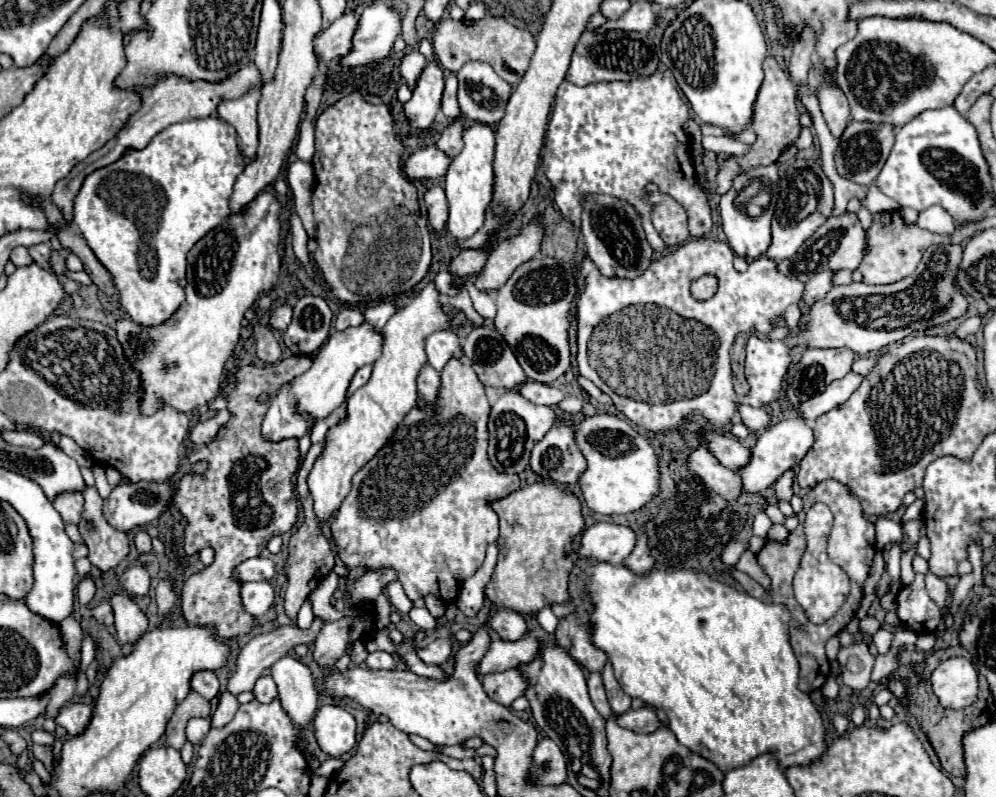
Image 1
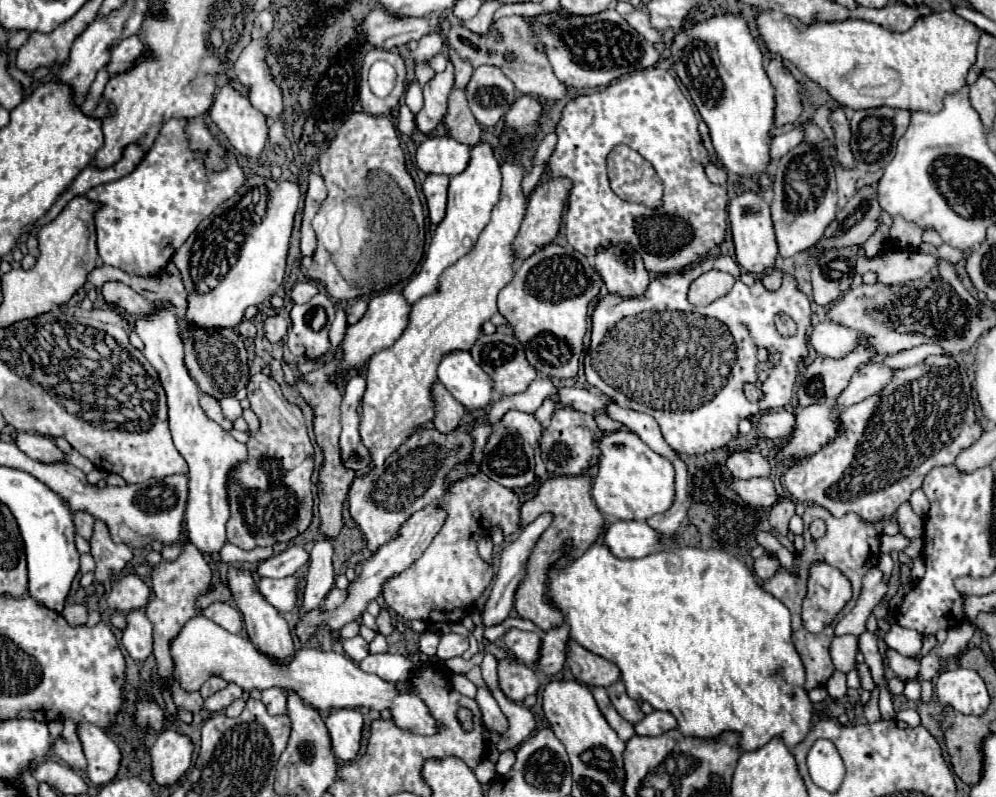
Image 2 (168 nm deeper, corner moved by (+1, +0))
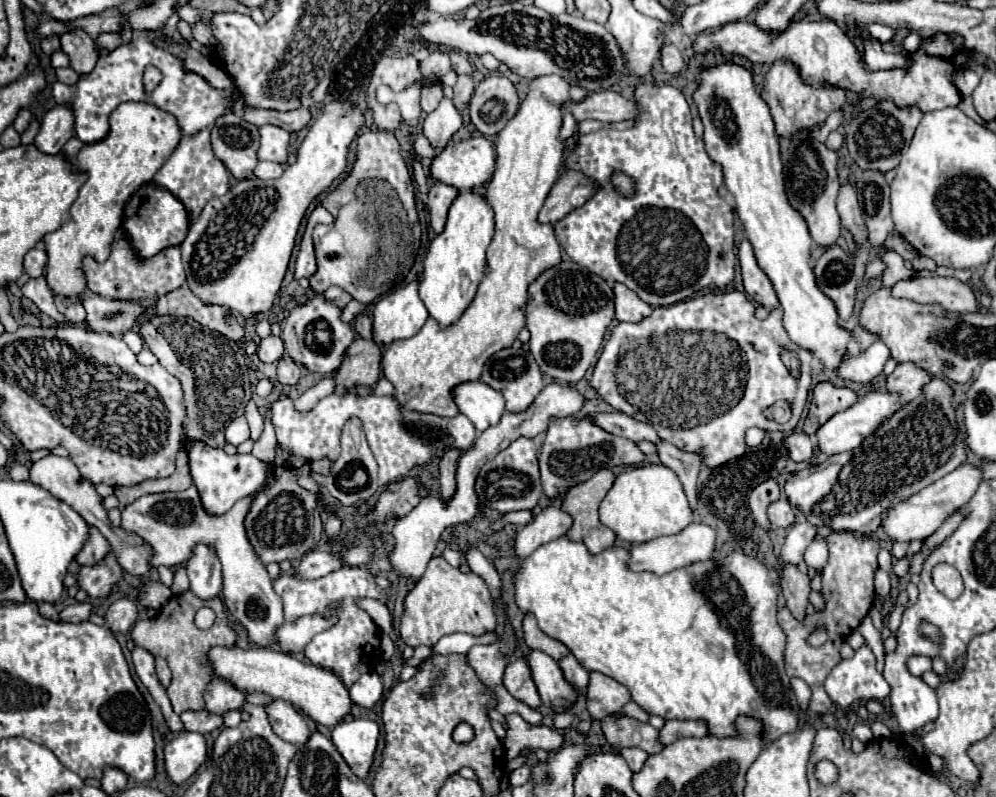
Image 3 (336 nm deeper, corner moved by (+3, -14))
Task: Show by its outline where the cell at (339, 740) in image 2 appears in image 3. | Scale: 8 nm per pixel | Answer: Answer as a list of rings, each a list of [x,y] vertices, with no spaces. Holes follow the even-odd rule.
[[[371,719],[341,721],[333,727],[331,739],[351,771],[359,779],[365,779],[373,765],[373,755],[379,741],[379,725]]]

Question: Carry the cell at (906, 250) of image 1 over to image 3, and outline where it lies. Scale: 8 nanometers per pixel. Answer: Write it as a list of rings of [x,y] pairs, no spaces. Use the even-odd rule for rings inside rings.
[[[913,277],[893,285],[893,295],[915,303],[937,303],[951,313],[977,313],[979,303],[969,285],[951,277]]]

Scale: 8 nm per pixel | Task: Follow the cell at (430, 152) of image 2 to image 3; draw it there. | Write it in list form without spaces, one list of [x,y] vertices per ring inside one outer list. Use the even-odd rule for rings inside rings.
[[[479,135],[447,145],[431,163],[431,175],[459,191],[481,187],[495,171],[495,147]]]

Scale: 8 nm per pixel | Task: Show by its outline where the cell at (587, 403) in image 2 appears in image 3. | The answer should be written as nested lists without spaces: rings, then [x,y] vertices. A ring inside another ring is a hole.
[[[595,413],[591,415],[599,427],[603,427],[609,433],[633,439],[633,441],[651,441],[659,443],[657,431],[649,423],[641,423],[625,413]]]

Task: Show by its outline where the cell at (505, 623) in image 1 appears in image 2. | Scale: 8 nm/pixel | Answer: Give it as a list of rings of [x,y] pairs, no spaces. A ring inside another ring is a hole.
[[[509,629],[503,637],[505,647],[523,663],[533,665],[535,657],[539,655],[539,635],[521,631],[521,629]]]

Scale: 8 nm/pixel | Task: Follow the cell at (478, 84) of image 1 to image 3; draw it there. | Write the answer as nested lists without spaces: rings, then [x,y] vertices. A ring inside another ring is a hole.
[[[501,75],[485,77],[469,101],[473,125],[487,137],[495,137],[519,109],[515,85]]]

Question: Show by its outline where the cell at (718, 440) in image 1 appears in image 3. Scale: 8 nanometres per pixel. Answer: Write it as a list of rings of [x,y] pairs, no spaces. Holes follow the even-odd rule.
[[[769,479],[769,483],[761,483],[761,487],[755,487],[753,493],[749,495],[749,507],[755,517],[755,523],[767,533],[773,531],[773,525],[767,517],[767,507],[779,499],[781,499],[781,489],[773,479]]]

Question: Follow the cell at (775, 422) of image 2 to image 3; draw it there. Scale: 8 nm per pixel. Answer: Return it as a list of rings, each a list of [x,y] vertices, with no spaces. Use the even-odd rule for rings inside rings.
[[[791,433],[783,443],[785,443],[787,451],[789,451],[789,457],[795,463],[803,463],[803,461],[811,459],[811,455],[815,451],[815,445],[813,445],[811,437],[805,435],[805,433]]]

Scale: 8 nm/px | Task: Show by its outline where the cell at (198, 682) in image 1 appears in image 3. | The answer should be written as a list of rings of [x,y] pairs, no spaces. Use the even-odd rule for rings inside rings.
[[[213,677],[205,689],[207,711],[217,713],[217,715],[225,715],[231,709],[241,711],[245,701],[247,701],[247,693],[221,677]]]

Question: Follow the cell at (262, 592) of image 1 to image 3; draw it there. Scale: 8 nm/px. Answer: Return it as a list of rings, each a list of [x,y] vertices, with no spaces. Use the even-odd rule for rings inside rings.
[[[345,567],[341,571],[333,571],[319,579],[299,579],[295,575],[279,575],[275,581],[277,595],[283,597],[285,622],[291,623],[305,615],[335,615],[337,621],[327,629],[327,653],[325,659],[309,659],[313,665],[333,671],[345,687],[351,687],[363,673],[371,673],[381,661],[381,649],[375,643],[381,641],[381,631],[375,621],[357,607],[359,599],[377,599],[381,603],[389,603],[391,583],[381,575],[371,575],[365,567]]]

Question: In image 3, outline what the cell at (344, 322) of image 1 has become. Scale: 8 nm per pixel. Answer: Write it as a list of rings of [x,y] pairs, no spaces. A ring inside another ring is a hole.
[[[359,315],[355,319],[353,327],[359,333],[359,337],[363,337],[363,339],[371,339],[373,337],[373,323],[371,323],[371,319],[367,315]]]

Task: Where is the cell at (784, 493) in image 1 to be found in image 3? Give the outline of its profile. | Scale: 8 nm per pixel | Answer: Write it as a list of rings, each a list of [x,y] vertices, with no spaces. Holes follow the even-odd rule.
[[[793,565],[783,567],[783,597],[787,601],[787,609],[793,613],[797,621],[805,619],[805,609],[809,605],[811,579],[809,575],[801,575],[801,571]]]

